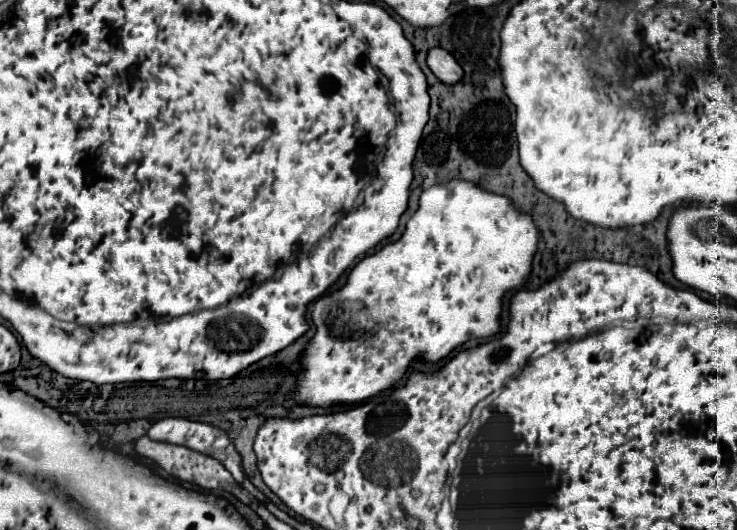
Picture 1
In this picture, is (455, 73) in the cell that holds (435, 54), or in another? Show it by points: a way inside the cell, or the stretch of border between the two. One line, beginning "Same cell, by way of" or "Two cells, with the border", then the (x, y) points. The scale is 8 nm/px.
Same cell, by way of (447, 65)

